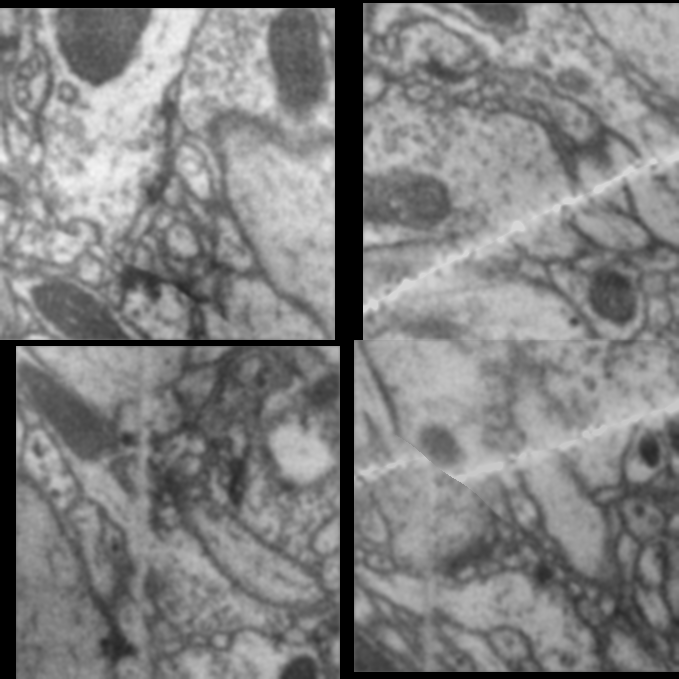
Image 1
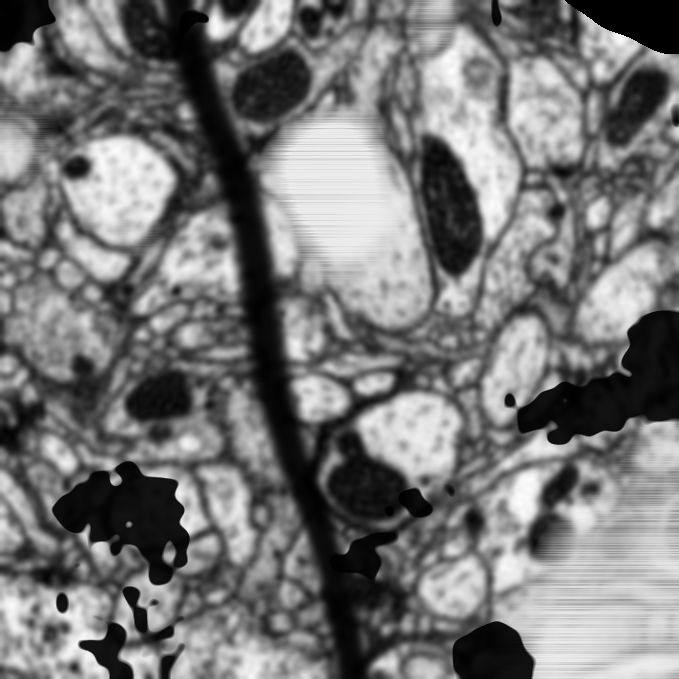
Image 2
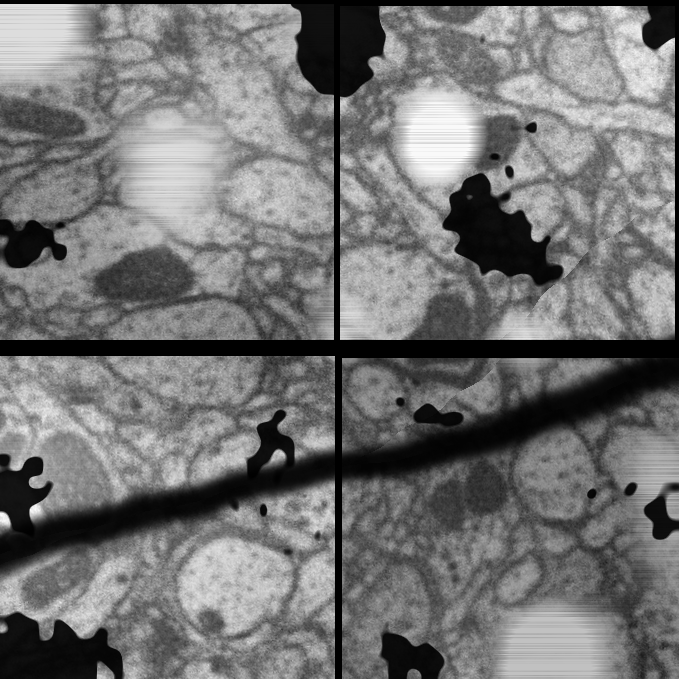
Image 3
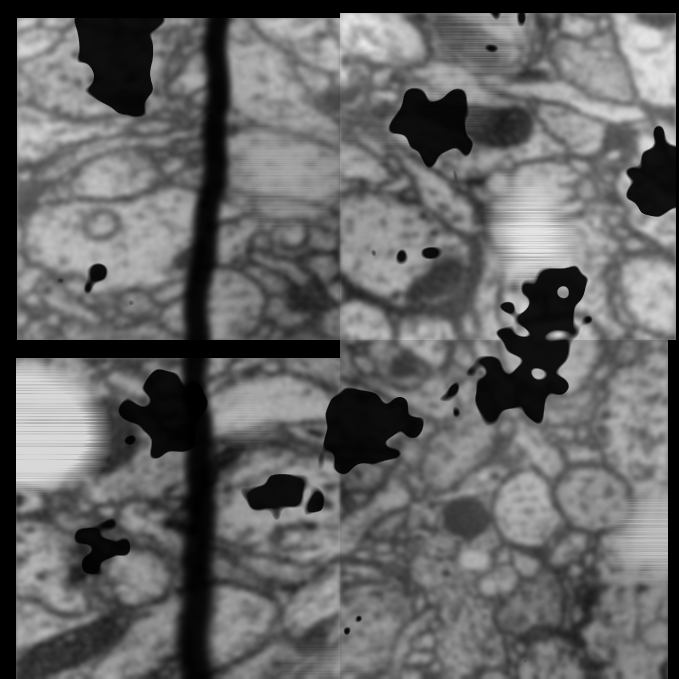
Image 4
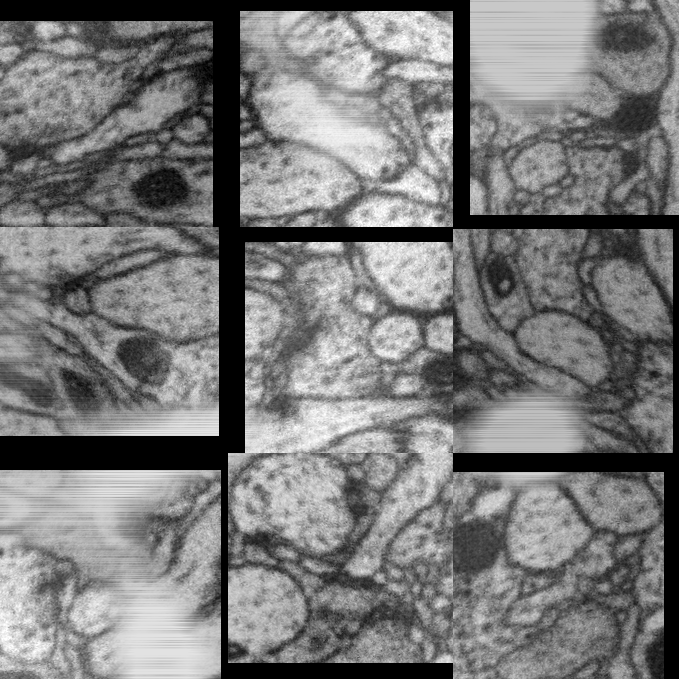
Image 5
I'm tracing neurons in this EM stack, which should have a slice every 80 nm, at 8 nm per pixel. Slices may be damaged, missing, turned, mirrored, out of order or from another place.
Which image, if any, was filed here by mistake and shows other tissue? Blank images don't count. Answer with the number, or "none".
1

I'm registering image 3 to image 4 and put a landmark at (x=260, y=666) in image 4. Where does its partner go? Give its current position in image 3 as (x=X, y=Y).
(x=280, y=633)

